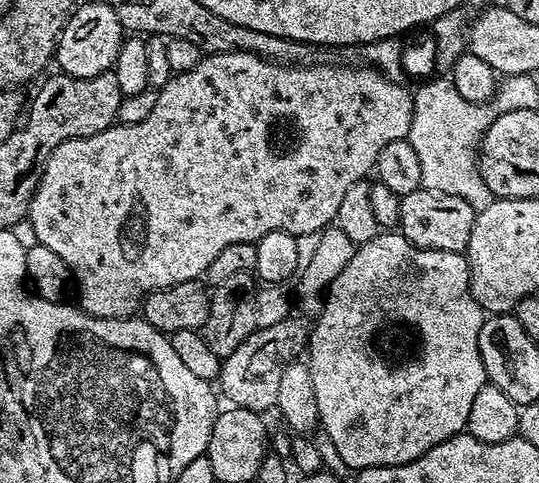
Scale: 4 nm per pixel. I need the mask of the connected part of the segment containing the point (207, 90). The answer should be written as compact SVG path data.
M253 53L207 54L200 60L198 67L194 71L177 73L160 88L158 91L158 103L154 103L154 111L150 111L150 115L146 115L146 119L142 119L142 123L134 123L133 125L121 125L117 123L111 125L109 129L102 131L98 135L79 137L78 139L70 139L66 143L58 143L58 147L54 147L50 159L46 159L46 167L42 171L40 182L32 196L27 219L34 225L34 232L39 244L50 247L50 251L55 251L66 262L66 267L70 267L75 288L77 290L80 288L80 301L78 300L78 305L83 312L88 313L91 317L133 316L141 308L144 298L154 292L154 290L174 287L174 283L186 283L187 281L195 281L203 278L208 272L210 263L214 263L214 258L225 247L230 247L230 243L255 243L272 231L288 232L298 237L306 232L318 232L329 228L336 220L338 207L342 203L342 198L346 195L347 189L354 183L365 180L375 170L376 160L382 151L382 147L386 147L386 143L403 141L407 138L408 132L410 131L410 123L412 122L412 93L409 90L404 90L402 86L403 84L400 81L389 81L375 67L353 67L339 63L333 63L331 65L272 65L266 59L262 59Z

